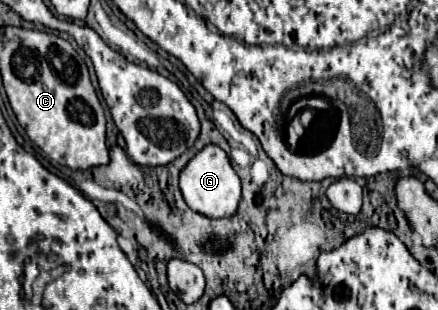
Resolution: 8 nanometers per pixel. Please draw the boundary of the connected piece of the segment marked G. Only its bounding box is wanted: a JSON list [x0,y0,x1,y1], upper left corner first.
[180,144,240,218]

